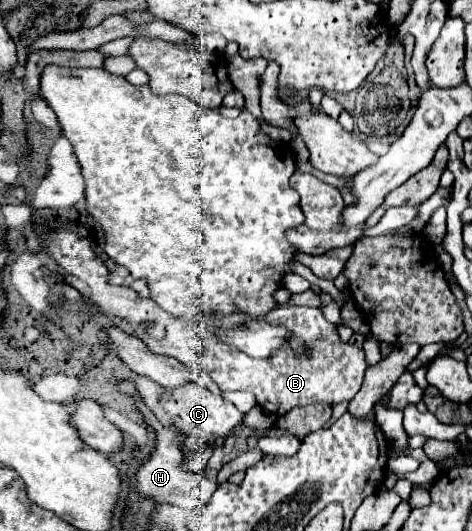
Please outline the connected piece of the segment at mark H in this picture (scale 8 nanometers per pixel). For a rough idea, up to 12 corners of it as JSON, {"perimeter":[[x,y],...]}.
{"perimeter":[[130,395],[156,433],[156,445],[136,473],[144,499],[184,509],[206,505],[218,485],[190,473],[176,429],[160,423],[142,397]]}

